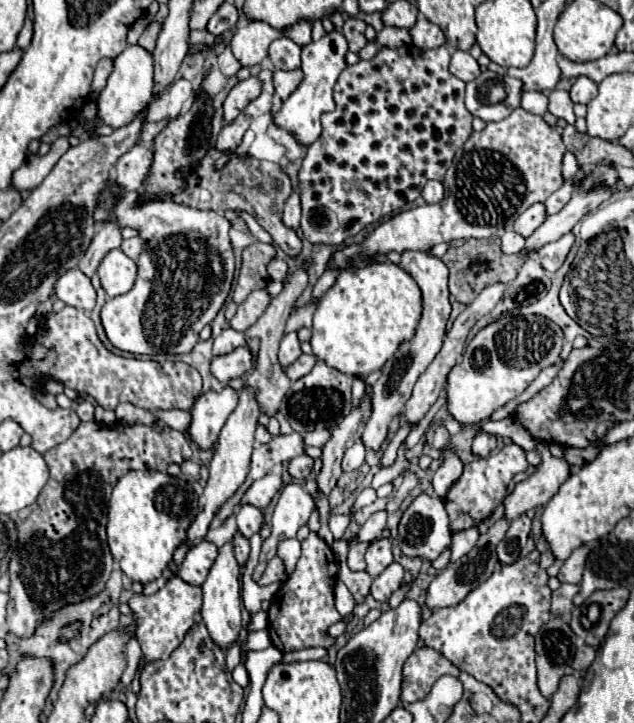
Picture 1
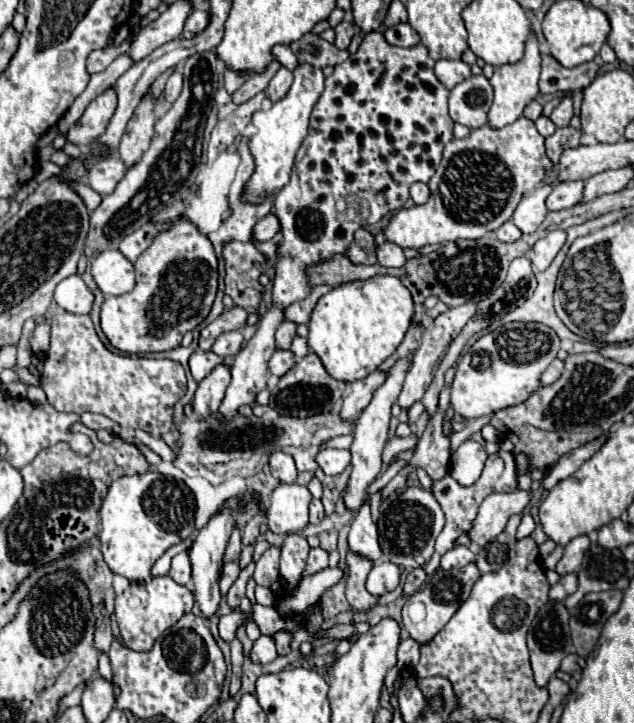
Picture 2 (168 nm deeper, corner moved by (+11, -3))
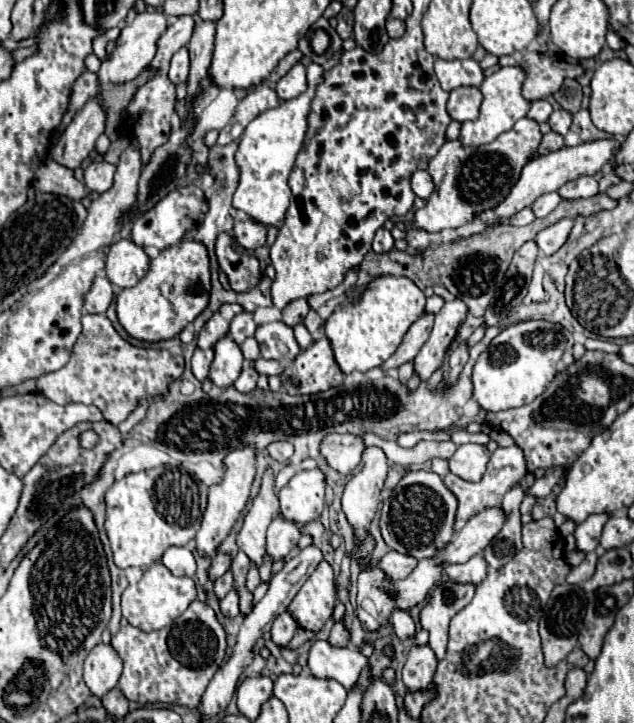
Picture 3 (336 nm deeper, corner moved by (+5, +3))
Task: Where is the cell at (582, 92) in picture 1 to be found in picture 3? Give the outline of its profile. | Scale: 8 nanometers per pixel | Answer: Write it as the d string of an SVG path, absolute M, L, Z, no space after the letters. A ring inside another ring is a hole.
M556 110L556 112L552 112L552 116L548 118L548 124L550 124L550 128L552 128L556 134L564 136L564 134L570 130L572 114L566 112L566 110Z

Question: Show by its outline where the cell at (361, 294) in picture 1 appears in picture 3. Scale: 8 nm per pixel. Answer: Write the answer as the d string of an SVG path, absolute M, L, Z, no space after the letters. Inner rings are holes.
M378 276L366 286L354 286L326 322L326 336L344 374L368 372L384 364L400 346L404 334L424 314L426 296L406 276Z

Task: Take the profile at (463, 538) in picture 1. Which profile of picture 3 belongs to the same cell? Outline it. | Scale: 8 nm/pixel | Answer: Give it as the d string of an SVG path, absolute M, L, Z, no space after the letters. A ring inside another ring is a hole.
M476 554L474 558L470 558L470 562L464 562L462 566L448 566L446 574L456 584L474 584L474 586L478 586L488 574L488 564L486 564L482 554Z

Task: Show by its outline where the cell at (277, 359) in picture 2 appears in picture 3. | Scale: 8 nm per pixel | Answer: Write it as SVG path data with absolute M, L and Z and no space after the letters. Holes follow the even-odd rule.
M270 322L270 324L262 324L256 330L254 336L260 344L260 354L262 358L270 358L270 360L292 360L298 356L300 346L294 338L294 332L290 326L286 326L284 322Z

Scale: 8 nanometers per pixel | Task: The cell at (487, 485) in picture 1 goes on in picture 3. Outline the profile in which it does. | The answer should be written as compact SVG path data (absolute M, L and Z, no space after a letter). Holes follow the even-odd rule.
M510 446L510 448L498 448L492 456L490 456L490 462L488 462L488 468L482 476L480 482L466 482L462 478L458 478L456 474L448 474L444 478L446 486L456 494L458 498L458 512L456 512L456 532L462 530L462 526L472 518L476 516L478 512L486 510L486 508L500 508L502 504L502 496L522 480L522 476L526 474L526 460L524 460L524 454L518 446Z

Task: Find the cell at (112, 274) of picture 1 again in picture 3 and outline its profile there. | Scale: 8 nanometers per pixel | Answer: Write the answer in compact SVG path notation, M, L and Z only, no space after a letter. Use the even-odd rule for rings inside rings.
M118 240L106 254L106 276L120 288L136 286L148 272L150 258L132 240Z

